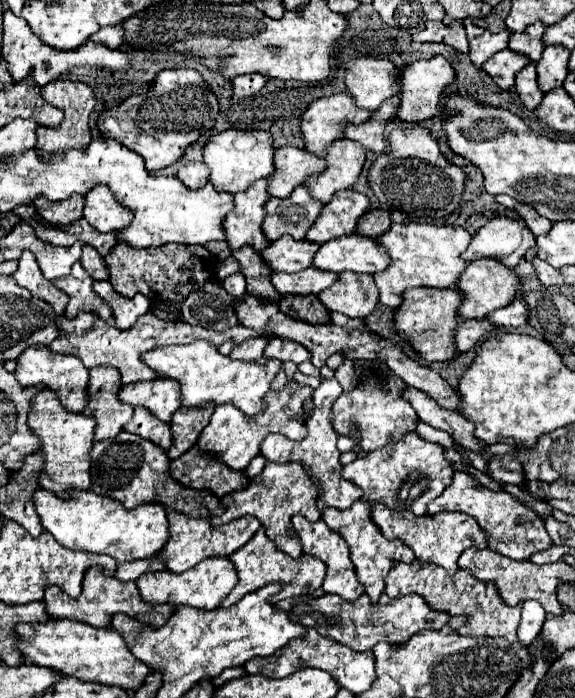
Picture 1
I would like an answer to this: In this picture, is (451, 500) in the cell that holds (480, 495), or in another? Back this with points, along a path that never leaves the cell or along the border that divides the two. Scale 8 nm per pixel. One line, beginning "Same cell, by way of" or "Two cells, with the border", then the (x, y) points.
Same cell, by way of (466, 501)

